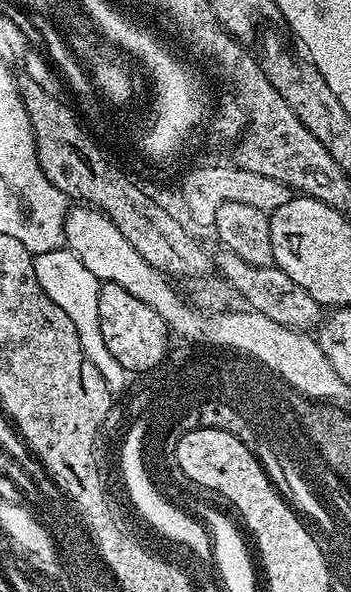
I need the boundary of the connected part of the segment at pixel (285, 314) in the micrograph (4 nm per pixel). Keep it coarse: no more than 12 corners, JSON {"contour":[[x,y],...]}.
{"contour":[[225,249],[221,278],[249,310],[306,331],[320,304],[288,273]]}

